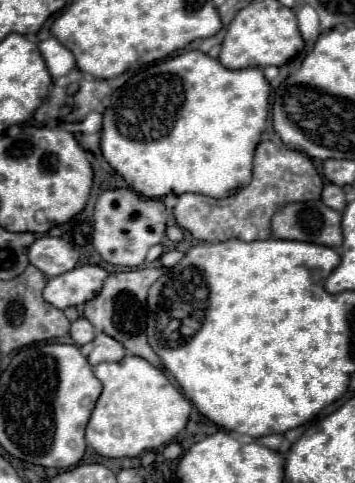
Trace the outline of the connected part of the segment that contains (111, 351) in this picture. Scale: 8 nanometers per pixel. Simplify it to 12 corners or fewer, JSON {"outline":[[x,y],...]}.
{"outline":[[98,334],[88,356],[92,366],[118,362],[124,346],[108,334]]}

